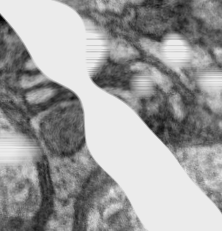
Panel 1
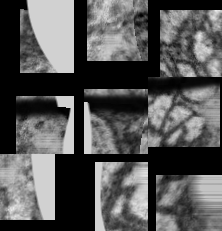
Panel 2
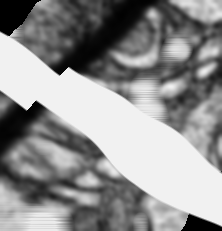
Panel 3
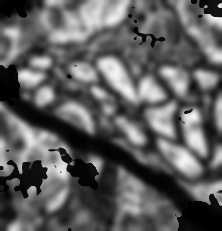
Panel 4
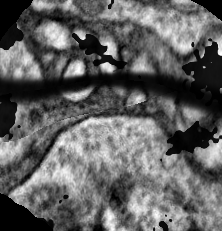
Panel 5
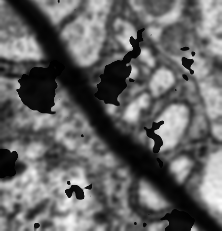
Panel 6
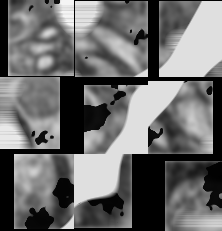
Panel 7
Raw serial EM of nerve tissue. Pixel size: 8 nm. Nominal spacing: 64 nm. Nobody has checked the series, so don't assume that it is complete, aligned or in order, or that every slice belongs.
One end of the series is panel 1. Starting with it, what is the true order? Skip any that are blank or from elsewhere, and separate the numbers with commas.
1, 7, 4, 3, 2, 5, 6

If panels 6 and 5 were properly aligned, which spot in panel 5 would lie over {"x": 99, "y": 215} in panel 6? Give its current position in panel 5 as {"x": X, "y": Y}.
{"x": 188, "y": 206}

